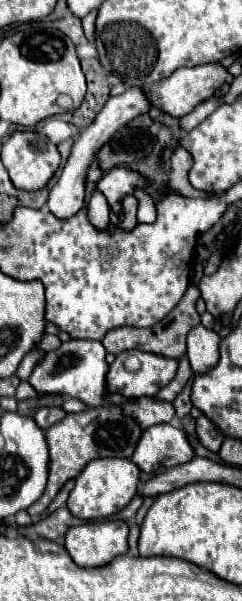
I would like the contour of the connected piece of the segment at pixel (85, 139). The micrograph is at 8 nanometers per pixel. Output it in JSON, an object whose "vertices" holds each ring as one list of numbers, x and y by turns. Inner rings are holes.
{"vertices":[[131,87,127,89,123,95,119,97,109,97,107,103,103,105,103,109,97,113,97,117,91,121,91,125,79,133,79,139,73,143,69,159,61,171,59,181,53,185,53,189,49,191,49,199,47,199,47,207,55,217,73,217,83,205,85,205,85,183,87,183,87,169,89,165,95,161,97,151,113,137,113,133,123,127,127,121,139,117,141,113,149,111,149,103,143,95,141,89]]}

